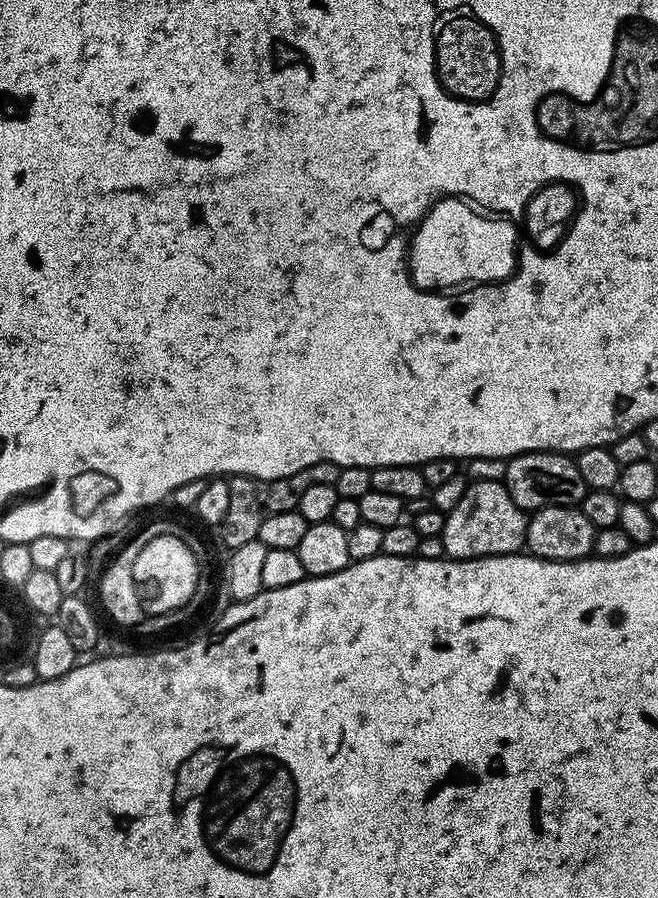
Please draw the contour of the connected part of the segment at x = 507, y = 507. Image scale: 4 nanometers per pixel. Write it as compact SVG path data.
M472 480L466 494L462 494L462 502L447 512L444 518L444 555L453 560L476 560L480 556L511 556L525 547L526 526L528 516L523 508L519 508L510 498L508 487L499 480Z

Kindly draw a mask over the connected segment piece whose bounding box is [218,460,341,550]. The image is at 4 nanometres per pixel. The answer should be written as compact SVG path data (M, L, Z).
M327 460L277 480L263 480L257 476L232 476L228 480L230 502L226 509L226 518L222 518L222 522L218 525L220 540L225 544L225 549L231 550L238 546L246 546L246 542L256 539L258 526L262 526L262 522L266 522L266 518L271 518L273 514L295 512L298 498L302 498L302 493L308 487L319 484L336 485L340 469L340 465L332 464Z

